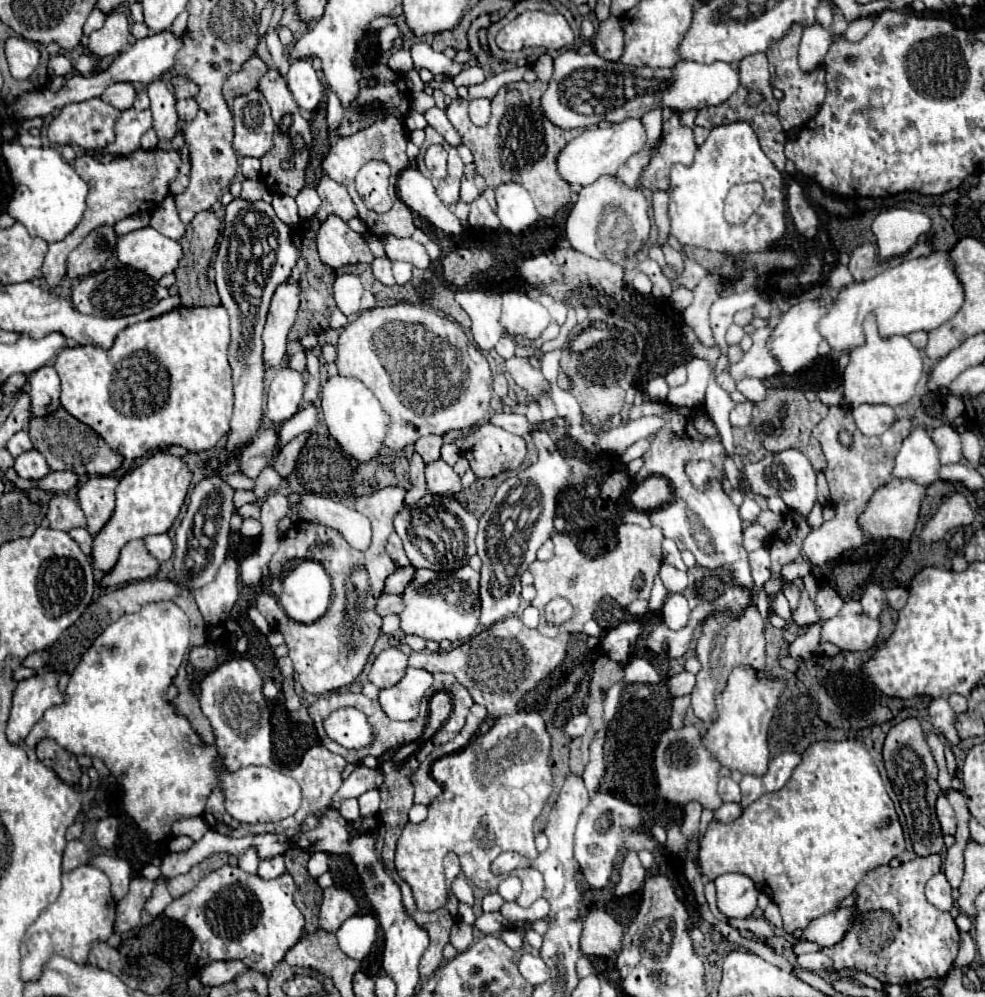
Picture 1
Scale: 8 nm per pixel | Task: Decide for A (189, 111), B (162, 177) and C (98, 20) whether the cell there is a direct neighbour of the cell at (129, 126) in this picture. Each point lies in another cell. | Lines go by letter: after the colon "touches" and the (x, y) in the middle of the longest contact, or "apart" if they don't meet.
A: apart
B: touches (129, 153)
C: apart

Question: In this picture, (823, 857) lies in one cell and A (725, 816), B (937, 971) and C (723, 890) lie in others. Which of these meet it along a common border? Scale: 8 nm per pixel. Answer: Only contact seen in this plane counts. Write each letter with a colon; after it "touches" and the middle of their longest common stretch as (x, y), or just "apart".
A: touches (729, 822)
B: touches (868, 874)
C: touches (743, 874)

